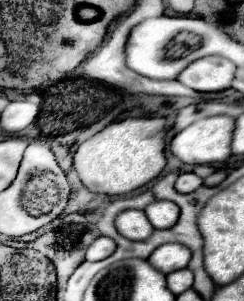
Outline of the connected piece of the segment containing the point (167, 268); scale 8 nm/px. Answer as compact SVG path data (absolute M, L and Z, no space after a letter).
M162 244L158 246L148 262L156 268L156 270L162 270L164 274L170 274L174 270L180 270L180 268L186 268L188 262L192 258L192 252L184 246L184 244Z

